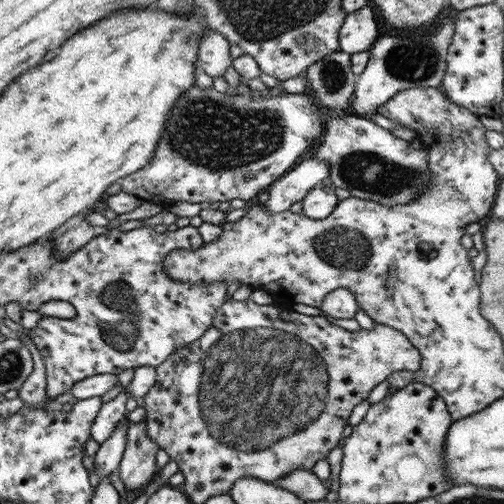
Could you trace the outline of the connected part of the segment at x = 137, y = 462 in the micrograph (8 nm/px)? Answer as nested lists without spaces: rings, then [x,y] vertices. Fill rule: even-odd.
[[[144,421],[128,423],[125,436],[125,449],[116,474],[124,487],[134,491],[153,479],[157,470],[155,455],[159,448],[148,437]]]

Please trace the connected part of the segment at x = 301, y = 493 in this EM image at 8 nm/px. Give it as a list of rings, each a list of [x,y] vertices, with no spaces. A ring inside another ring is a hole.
[[[293,470],[293,473],[283,476],[279,481],[274,481],[273,485],[291,491],[304,501],[324,500],[327,489],[323,481],[316,478],[307,470]]]

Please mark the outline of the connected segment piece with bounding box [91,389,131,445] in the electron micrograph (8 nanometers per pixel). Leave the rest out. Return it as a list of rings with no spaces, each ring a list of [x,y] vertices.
[[[123,389],[113,399],[101,403],[93,421],[91,421],[91,440],[99,445],[111,436],[117,424],[122,423],[126,418],[125,402],[131,394]]]

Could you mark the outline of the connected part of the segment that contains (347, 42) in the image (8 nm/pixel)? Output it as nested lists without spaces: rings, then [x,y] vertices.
[[[369,4],[362,6],[343,17],[337,33],[339,51],[348,55],[363,52],[370,48],[377,37],[377,22],[372,7]]]

